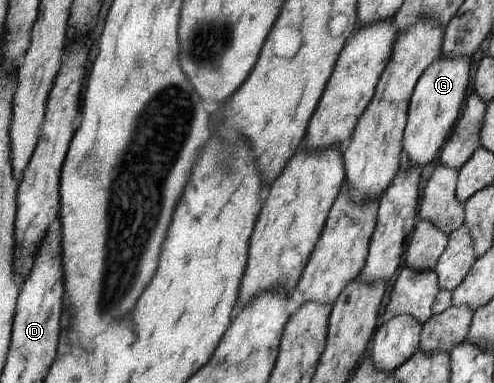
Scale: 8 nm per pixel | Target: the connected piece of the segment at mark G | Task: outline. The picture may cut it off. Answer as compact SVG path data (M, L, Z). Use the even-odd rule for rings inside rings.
M454 54L452 57L441 56L417 79L408 102L401 143L402 151L407 154L411 165L423 168L443 146L453 128L453 123L457 120L461 101L465 99L465 90L469 85L469 69L471 65L467 56L460 54Z

